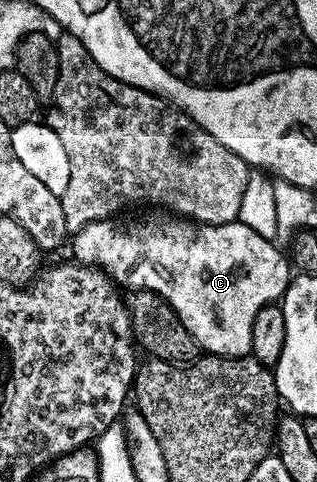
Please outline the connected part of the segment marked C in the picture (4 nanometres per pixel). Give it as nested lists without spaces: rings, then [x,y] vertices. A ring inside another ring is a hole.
[[[164,215],[161,221],[136,221],[133,225],[119,225],[119,220],[109,219],[107,221],[95,221],[86,228],[78,230],[71,238],[70,246],[76,252],[75,260],[82,265],[99,267],[116,282],[117,286],[125,290],[149,289],[151,293],[156,293],[171,309],[180,316],[186,331],[194,335],[194,339],[199,343],[201,350],[205,354],[217,357],[246,357],[252,350],[250,334],[253,331],[254,316],[266,304],[271,304],[281,300],[292,278],[292,265],[289,258],[277,248],[273,241],[268,241],[259,235],[252,227],[246,227],[238,219],[226,225],[201,225],[191,219],[181,219],[176,215]]]

